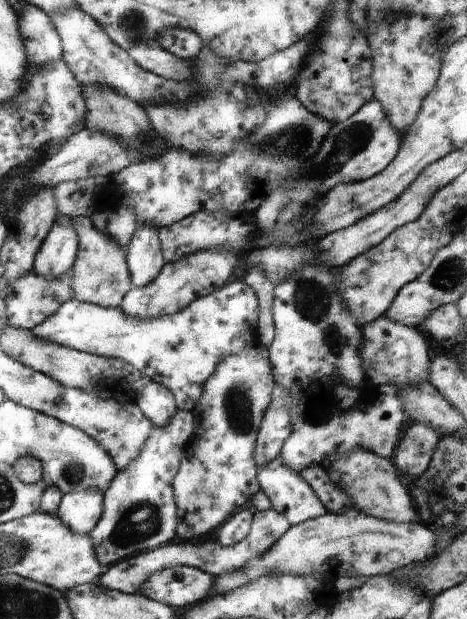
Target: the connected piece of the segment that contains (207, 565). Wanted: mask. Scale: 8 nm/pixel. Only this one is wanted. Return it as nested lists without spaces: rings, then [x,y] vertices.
[[[275,509],[256,511],[252,515],[250,532],[245,540],[241,540],[235,546],[223,546],[214,538],[208,538],[203,542],[175,542],[166,544],[152,551],[146,551],[134,557],[121,560],[102,576],[101,583],[107,588],[116,591],[125,591],[129,594],[143,593],[147,584],[159,572],[165,568],[175,568],[175,566],[193,566],[202,569],[203,572],[210,573],[211,576],[226,575],[227,572],[241,570],[252,560],[265,555],[281,536],[285,535],[291,528],[289,518]]]

